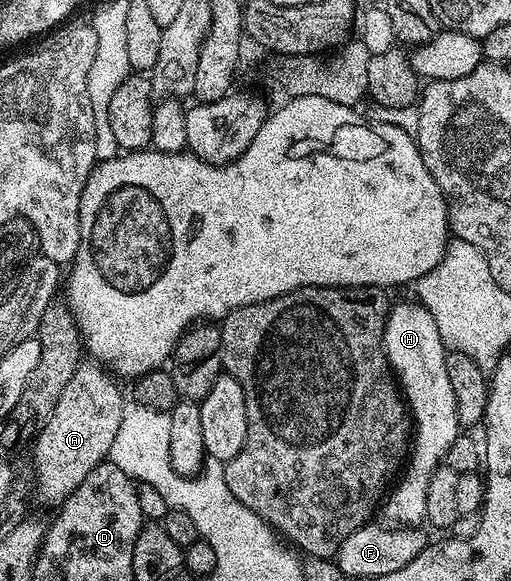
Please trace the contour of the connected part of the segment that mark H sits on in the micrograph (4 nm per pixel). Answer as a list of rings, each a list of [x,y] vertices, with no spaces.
[[[411,301],[400,302],[397,306],[395,303],[389,309],[384,325],[384,354],[398,379],[414,423],[414,445],[410,450],[408,479],[404,486],[393,485],[382,503],[382,514],[384,510],[385,516],[389,518],[387,521],[396,528],[416,528],[425,521],[426,484],[430,484],[430,476],[447,459],[448,449],[462,432],[454,388],[446,372],[446,347],[442,336],[438,336],[438,324],[434,324],[434,316],[430,316],[430,312],[426,312],[419,301]]]

